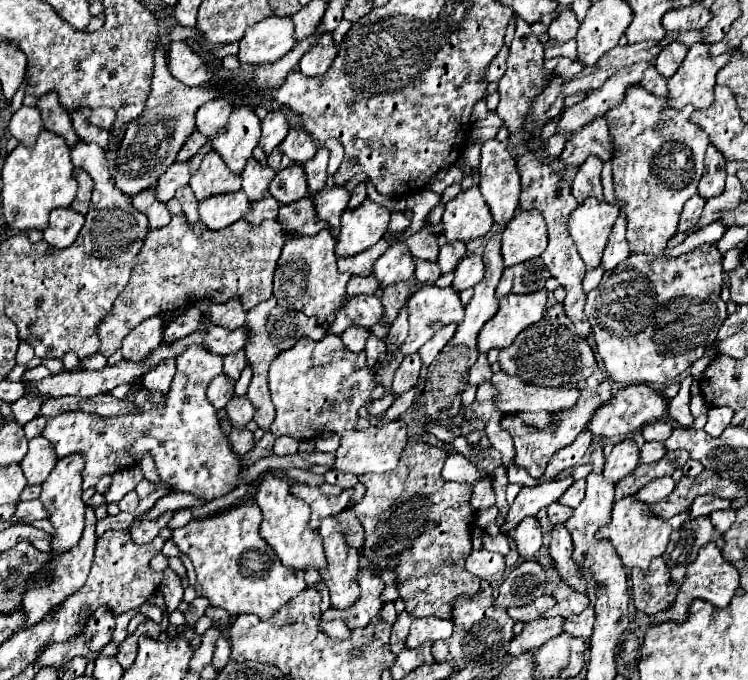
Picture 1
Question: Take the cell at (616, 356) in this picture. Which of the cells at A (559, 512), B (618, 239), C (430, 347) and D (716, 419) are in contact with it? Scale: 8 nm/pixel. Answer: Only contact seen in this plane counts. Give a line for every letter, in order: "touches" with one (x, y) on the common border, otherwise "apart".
A: apart
B: touches (619, 264)
C: apart
D: apart

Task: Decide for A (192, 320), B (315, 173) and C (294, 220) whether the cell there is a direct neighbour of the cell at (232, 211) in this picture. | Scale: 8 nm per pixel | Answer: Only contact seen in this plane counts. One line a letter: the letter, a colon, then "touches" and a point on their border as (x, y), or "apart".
A: apart
B: apart
C: apart

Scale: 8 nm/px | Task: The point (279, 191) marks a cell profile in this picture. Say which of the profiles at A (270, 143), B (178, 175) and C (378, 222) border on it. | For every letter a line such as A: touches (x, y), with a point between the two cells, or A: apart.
A: apart
B: apart
C: apart

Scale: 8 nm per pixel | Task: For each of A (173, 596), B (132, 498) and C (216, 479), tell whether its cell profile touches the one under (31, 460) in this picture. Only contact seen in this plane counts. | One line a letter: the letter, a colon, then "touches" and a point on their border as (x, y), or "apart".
A: apart
B: apart
C: touches (51, 445)

